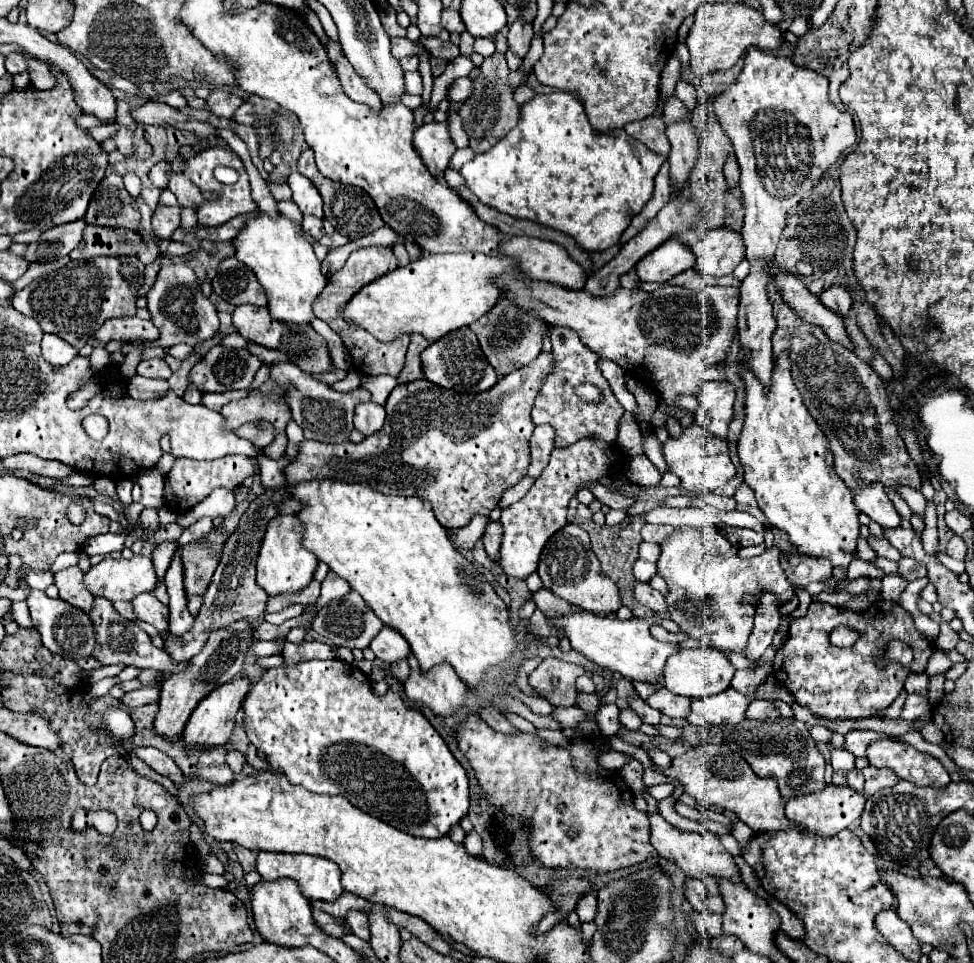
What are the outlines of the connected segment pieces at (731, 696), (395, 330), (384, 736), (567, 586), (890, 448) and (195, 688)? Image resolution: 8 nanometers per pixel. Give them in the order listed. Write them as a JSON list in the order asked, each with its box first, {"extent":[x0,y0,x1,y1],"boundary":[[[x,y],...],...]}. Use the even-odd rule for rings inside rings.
[{"extent":[687,688,749,726],"boundary":[[[733,688],[701,700],[691,700],[691,714],[687,716],[689,724],[707,726],[707,724],[739,724],[745,720],[749,698],[739,694]]]},{"extent":[341,252,515,342],"boundary":[[[461,252],[461,254],[425,254],[423,258],[409,262],[403,268],[393,270],[391,274],[385,274],[365,288],[361,288],[341,310],[341,318],[347,322],[355,322],[367,332],[371,332],[381,342],[391,342],[403,334],[421,334],[429,342],[439,340],[451,330],[463,328],[479,320],[483,314],[487,314],[497,298],[501,296],[501,290],[491,282],[491,278],[511,272],[515,268],[515,262],[507,256],[485,256],[475,252]]]},{"extent":[243,658,469,838],"boundary":[[[337,658],[307,660],[295,666],[283,664],[267,670],[249,690],[243,710],[245,732],[251,744],[265,754],[271,770],[285,772],[291,784],[299,784],[315,794],[341,794],[359,810],[421,838],[447,836],[449,828],[459,824],[469,810],[467,772],[421,710],[405,706],[393,690],[381,698],[375,696],[367,676]]]},{"extent":[537,524,621,614],"boundary":[[[575,524],[561,528],[557,534],[553,534],[549,538],[549,542],[543,548],[537,572],[539,572],[545,588],[551,588],[557,596],[561,596],[569,604],[573,604],[585,612],[609,614],[609,612],[617,612],[621,608],[619,590],[617,590],[615,582],[601,572],[601,564],[589,544],[589,534]]]},{"extent":[767,282,921,490],"boundary":[[[775,282],[769,284],[767,292],[777,320],[777,330],[773,334],[773,352],[791,352],[789,358],[795,386],[801,392],[809,414],[817,420],[817,424],[829,438],[837,476],[853,490],[869,482],[881,482],[883,486],[893,490],[897,490],[897,484],[907,484],[919,490],[921,480],[917,466],[909,458],[903,438],[897,434],[881,378],[851,350],[837,346],[837,342],[829,342],[819,326],[813,326],[799,318],[785,304]]]},{"extent":[153,622,253,742],"boundary":[[[235,622],[235,626],[231,630],[215,630],[209,636],[207,646],[203,646],[203,650],[191,658],[187,670],[177,672],[169,680],[163,682],[161,698],[159,698],[159,712],[153,722],[153,730],[157,736],[163,736],[171,742],[177,740],[183,734],[183,728],[185,728],[191,712],[197,708],[197,704],[207,694],[211,694],[215,688],[219,688],[225,682],[231,682],[235,676],[239,676],[243,662],[245,662],[247,648],[251,646],[251,634],[253,634],[253,628],[247,622]]]}]

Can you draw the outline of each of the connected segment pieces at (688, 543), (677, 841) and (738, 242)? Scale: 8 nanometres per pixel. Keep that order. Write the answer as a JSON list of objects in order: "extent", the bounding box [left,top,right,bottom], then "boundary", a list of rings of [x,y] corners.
[{"extent":[657,526,795,656],"boundary":[[[689,526],[675,528],[675,534],[667,538],[665,546],[661,546],[661,558],[657,560],[657,568],[659,568],[657,572],[667,582],[669,592],[665,596],[665,604],[671,614],[671,620],[679,626],[679,632],[703,642],[705,646],[713,646],[715,650],[727,656],[745,654],[747,638],[753,628],[757,594],[761,590],[773,590],[775,594],[779,594],[781,602],[787,602],[795,594],[781,564],[777,562],[777,556],[779,556],[777,548],[771,548],[755,558],[739,558],[735,546],[729,544],[719,534],[717,528],[689,528]]]},{"extent":[651,814,741,882],"boundary":[[[651,814],[651,844],[659,852],[659,856],[675,862],[687,876],[715,876],[715,878],[731,878],[733,882],[741,882],[739,868],[733,862],[733,856],[723,848],[719,836],[713,832],[697,834],[697,832],[683,832],[671,826],[661,814]]]},{"extent":[693,226,745,276],"boundary":[[[727,226],[709,230],[703,240],[693,246],[697,268],[705,276],[733,274],[735,266],[745,258],[745,244],[737,230]]]}]

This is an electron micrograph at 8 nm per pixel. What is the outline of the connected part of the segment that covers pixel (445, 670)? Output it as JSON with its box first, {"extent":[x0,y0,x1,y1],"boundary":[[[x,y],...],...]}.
{"extent":[405,654,467,716],"boundary":[[[413,654],[407,660],[411,674],[405,680],[405,694],[411,702],[427,704],[439,716],[453,714],[465,702],[467,688],[451,664],[441,662],[429,672],[423,672]]]}

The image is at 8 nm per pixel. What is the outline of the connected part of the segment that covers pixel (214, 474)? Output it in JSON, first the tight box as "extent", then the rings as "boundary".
{"extent":[165,456,255,512],"boundary":[[[227,456],[211,462],[199,462],[191,458],[177,458],[171,472],[165,478],[165,498],[169,498],[169,508],[175,512],[191,510],[195,504],[203,502],[215,488],[237,488],[245,478],[255,474],[255,462],[245,456]]]}

